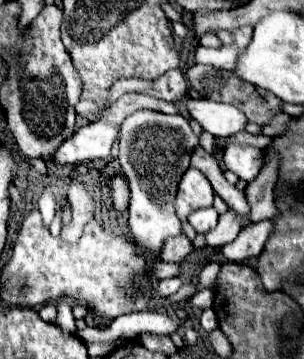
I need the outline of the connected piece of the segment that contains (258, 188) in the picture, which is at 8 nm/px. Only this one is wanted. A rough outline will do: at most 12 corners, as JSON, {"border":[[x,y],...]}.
{"border":[[272,157],[244,195],[252,223],[274,219],[278,161]]}

